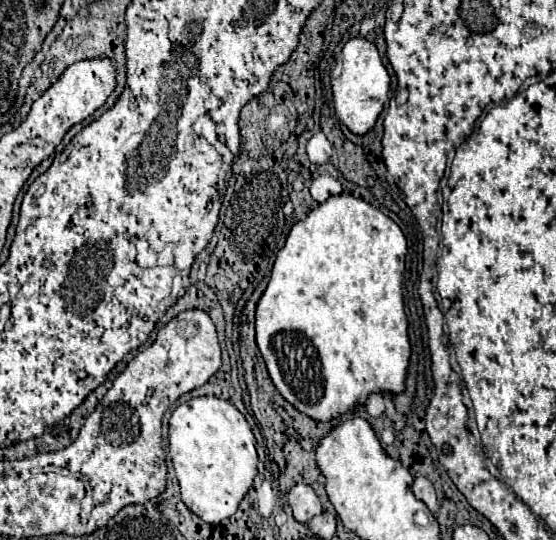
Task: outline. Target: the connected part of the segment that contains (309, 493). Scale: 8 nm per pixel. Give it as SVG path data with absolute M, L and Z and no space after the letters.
M297 484L289 490L289 506L293 510L293 516L295 520L307 524L313 516L321 514L323 508L321 508L321 502L315 494L315 490L311 486L305 486L305 484Z

